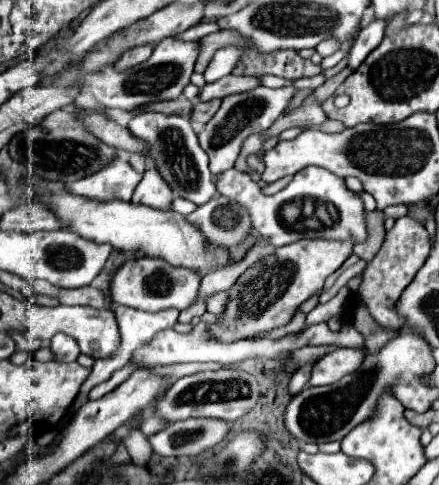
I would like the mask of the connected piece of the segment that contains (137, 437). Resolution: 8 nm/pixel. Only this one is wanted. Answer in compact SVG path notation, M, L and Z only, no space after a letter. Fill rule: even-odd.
M134 430L126 440L124 446L134 454L134 462L140 466L148 466L150 462L150 454L152 454L152 446L148 444L148 438L142 438L140 430ZM142 454L142 456L138 456Z

